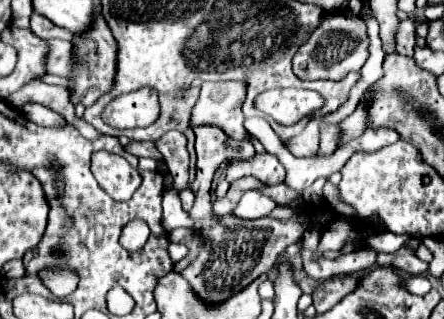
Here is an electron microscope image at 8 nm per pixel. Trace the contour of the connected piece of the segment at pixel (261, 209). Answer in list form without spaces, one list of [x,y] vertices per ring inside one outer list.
[[[263,187],[247,189],[241,195],[237,207],[233,209],[233,215],[241,217],[241,219],[259,219],[259,217],[269,215],[275,209],[275,205],[277,203],[273,203],[273,199],[265,193]]]

